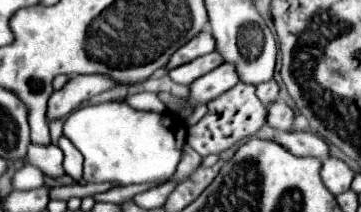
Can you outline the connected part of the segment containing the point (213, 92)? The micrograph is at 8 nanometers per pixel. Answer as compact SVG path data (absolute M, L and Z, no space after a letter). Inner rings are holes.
M221 64L189 84L189 100L193 104L207 104L211 98L217 98L237 82L239 78L235 78L235 68Z

